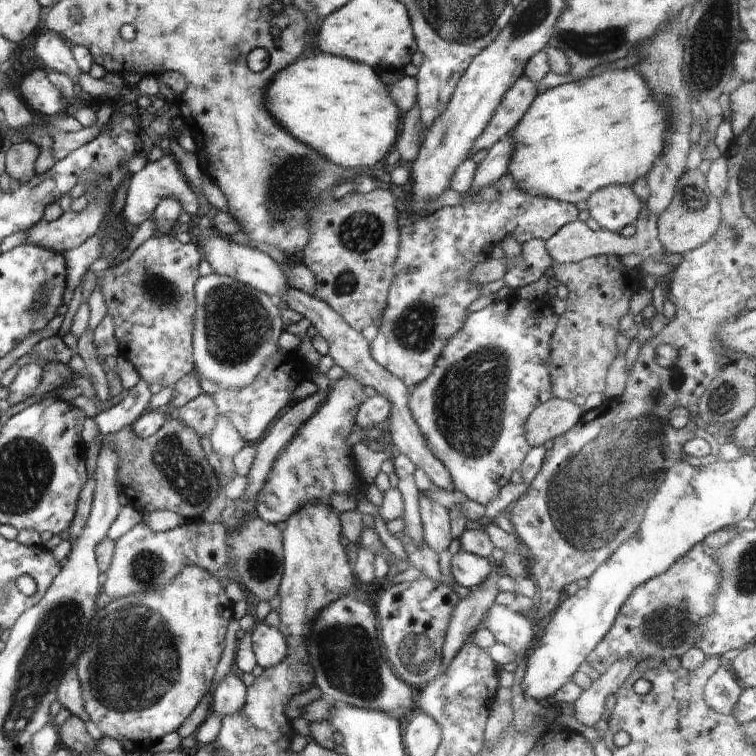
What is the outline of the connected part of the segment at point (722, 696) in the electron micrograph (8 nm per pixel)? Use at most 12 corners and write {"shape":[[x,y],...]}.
{"shape":[[724,665],[704,686],[704,702],[731,714],[743,691]]}

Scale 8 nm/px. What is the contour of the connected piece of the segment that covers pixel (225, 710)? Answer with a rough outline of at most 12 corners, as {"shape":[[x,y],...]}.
{"shape":[[228,673],[212,694],[218,718],[236,716],[246,704],[247,686]]}

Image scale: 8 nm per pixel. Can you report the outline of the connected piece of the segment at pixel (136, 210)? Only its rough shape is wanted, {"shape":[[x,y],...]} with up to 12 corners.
{"shape":[[166,151],[133,175],[121,210],[138,227],[162,198],[184,219],[197,214],[197,189]]}

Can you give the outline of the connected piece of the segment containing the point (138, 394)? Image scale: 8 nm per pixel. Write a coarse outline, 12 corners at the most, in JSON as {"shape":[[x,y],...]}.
{"shape":[[140,379],[126,398],[93,418],[102,436],[133,426],[148,410]]}

